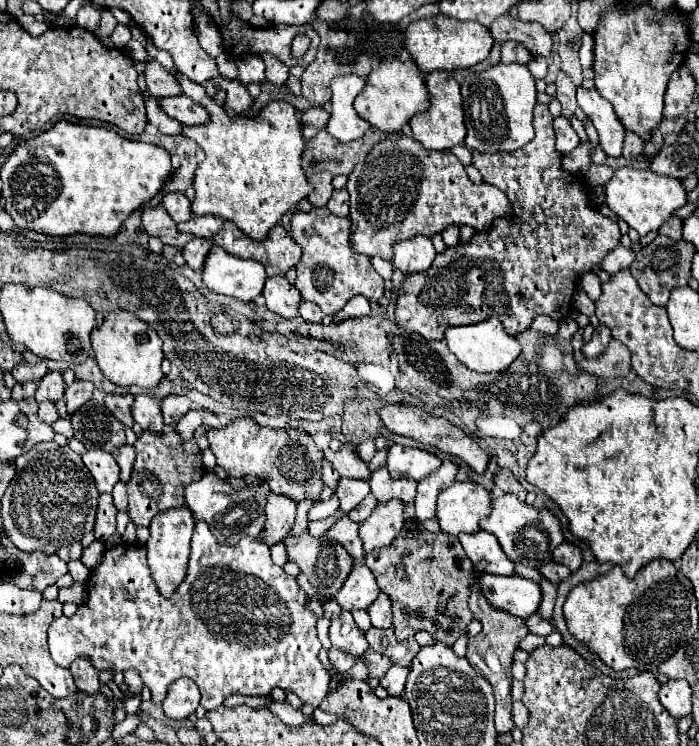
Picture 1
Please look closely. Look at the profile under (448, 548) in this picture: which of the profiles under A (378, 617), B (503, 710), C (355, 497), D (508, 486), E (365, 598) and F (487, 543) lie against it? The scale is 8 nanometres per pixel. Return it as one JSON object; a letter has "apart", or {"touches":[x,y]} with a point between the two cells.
{"A":{"touches":[390,606]},"B":{"touches":[468,600]},"C":"apart","D":"apart","E":{"touches":[372,574]},"F":{"touches":[466,554]}}

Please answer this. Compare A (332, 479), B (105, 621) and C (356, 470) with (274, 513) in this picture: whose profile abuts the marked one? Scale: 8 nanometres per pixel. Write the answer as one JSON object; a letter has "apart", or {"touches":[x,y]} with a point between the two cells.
{"A":"apart","B":{"touches":[263,542]},"C":"apart"}

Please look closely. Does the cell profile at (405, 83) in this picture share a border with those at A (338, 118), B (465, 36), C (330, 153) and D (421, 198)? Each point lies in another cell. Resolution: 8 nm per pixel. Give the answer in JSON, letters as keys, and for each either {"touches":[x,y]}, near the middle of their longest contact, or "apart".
{"A":{"touches":[354,107]},"B":{"touches":[417,66]},"C":{"touches":[379,131]},"D":{"touches":[395,133]}}

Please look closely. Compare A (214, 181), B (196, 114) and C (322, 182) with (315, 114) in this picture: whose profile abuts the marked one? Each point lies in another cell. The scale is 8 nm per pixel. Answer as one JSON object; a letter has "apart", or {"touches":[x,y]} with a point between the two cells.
{"A":{"touches":[301,128]},"B":"apart","C":"apart"}

